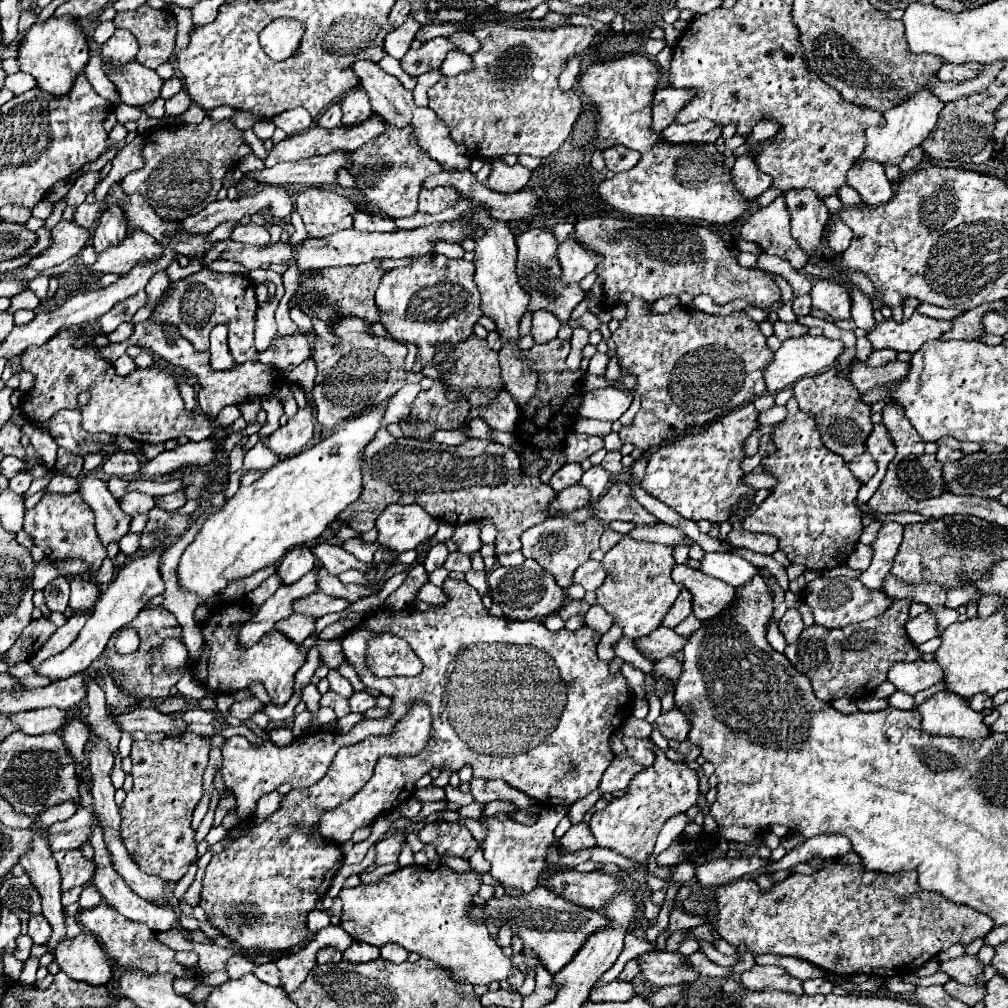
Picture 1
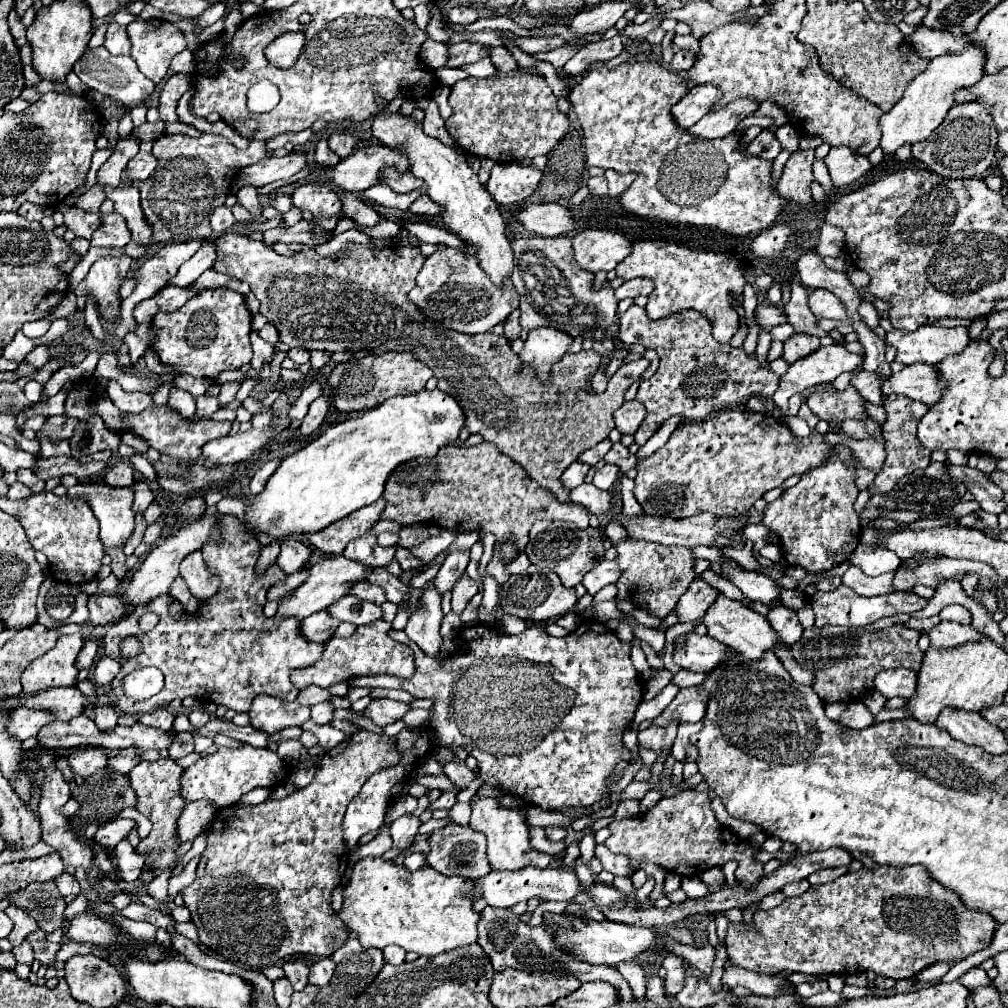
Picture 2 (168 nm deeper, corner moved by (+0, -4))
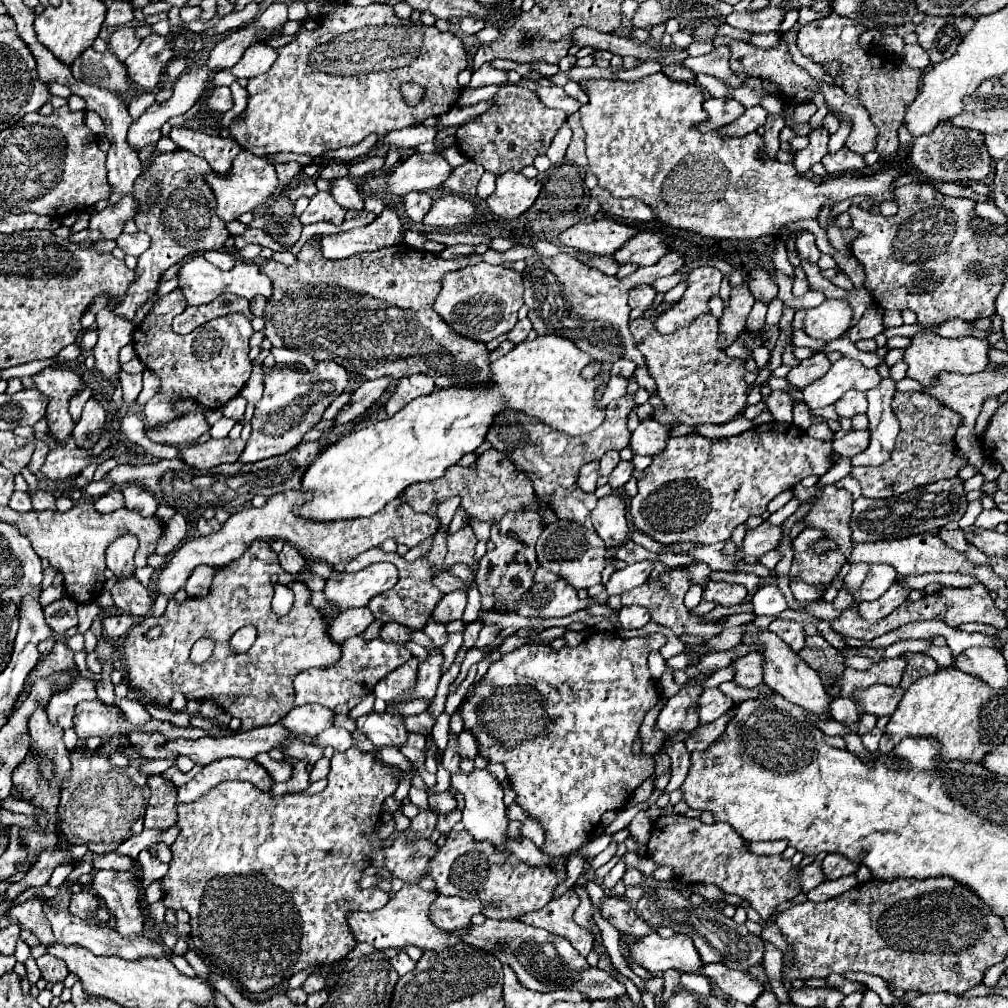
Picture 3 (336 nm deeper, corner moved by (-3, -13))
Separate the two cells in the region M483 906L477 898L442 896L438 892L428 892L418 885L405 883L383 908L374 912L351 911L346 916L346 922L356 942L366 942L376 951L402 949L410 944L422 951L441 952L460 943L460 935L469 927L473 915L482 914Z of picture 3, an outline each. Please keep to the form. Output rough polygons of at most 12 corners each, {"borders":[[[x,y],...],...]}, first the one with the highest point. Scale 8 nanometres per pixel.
{"borders":[[[405,883],[383,908],[346,916],[356,942],[434,952],[465,930],[429,920],[438,892]],[[437,895],[429,920],[441,932],[469,927],[477,898]]]}

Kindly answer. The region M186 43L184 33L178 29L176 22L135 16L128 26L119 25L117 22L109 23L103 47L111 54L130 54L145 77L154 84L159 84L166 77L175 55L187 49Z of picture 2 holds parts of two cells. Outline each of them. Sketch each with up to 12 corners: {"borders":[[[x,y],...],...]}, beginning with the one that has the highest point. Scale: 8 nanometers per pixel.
{"borders":[[[135,16],[130,56],[154,84],[187,49],[176,22]],[[107,25],[103,47],[111,54],[130,54],[126,26]]]}

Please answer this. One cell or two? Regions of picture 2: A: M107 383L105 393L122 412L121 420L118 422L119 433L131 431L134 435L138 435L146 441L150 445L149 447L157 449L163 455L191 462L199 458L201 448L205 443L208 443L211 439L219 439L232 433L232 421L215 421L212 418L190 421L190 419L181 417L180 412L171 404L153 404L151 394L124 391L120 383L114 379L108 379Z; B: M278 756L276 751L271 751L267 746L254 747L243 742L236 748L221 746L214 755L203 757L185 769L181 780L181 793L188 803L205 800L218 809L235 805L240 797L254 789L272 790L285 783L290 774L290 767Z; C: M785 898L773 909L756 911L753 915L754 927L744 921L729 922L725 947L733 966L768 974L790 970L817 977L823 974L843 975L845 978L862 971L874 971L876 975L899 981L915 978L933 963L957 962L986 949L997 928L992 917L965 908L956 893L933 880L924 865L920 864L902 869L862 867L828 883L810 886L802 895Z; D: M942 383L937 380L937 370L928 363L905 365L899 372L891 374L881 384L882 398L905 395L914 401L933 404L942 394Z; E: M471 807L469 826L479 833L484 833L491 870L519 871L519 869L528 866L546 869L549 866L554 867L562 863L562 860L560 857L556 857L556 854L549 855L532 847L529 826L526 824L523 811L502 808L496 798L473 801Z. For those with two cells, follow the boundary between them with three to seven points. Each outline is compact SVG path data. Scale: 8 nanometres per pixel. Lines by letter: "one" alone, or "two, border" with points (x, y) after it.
A: two, border (152, 404), (150, 403), (138, 412), (124, 411), (122, 413)
B: one
C: one
D: one
E: one

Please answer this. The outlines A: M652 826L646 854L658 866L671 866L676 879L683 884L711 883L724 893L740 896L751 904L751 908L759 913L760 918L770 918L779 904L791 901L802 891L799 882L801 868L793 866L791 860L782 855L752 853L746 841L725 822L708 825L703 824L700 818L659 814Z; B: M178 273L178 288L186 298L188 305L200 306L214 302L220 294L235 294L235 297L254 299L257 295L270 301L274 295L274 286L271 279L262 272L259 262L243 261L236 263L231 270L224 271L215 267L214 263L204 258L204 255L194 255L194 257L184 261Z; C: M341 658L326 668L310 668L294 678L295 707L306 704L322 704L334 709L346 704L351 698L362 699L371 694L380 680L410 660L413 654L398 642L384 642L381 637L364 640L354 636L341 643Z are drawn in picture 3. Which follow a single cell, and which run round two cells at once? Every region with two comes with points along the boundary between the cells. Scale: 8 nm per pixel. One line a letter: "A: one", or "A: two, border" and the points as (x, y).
A: one
B: one
C: one

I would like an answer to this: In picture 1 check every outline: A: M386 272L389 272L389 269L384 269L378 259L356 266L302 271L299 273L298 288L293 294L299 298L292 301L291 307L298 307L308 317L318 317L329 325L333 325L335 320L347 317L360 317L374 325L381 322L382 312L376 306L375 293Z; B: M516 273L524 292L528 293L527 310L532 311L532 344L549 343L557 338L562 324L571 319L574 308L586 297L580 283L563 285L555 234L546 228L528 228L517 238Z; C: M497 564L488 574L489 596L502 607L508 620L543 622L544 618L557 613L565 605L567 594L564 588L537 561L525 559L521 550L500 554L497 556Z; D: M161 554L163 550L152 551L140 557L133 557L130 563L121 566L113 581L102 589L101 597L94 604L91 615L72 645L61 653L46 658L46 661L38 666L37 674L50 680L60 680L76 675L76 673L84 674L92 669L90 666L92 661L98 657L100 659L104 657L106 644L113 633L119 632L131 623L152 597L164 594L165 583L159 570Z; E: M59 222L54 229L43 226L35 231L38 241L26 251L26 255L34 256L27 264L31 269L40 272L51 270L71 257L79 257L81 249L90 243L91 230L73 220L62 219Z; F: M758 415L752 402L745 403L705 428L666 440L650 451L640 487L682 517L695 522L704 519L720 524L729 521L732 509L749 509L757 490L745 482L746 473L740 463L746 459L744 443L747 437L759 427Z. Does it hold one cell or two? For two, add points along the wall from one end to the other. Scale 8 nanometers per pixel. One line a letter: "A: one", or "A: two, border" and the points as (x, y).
A: one
B: two, border (533, 313), (538, 309), (547, 309), (562, 323)
C: two, border (525, 559), (518, 566), (498, 565)
D: one
E: two, border (51, 229), (52, 240), (50, 245), (34, 256)
F: one

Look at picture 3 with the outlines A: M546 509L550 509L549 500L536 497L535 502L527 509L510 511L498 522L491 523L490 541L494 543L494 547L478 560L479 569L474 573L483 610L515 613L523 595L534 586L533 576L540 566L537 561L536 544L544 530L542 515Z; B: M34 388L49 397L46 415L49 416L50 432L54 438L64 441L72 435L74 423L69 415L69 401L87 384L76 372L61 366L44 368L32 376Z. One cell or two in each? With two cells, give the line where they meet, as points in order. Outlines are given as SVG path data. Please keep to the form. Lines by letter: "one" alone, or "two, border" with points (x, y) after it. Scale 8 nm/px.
A: one
B: one

